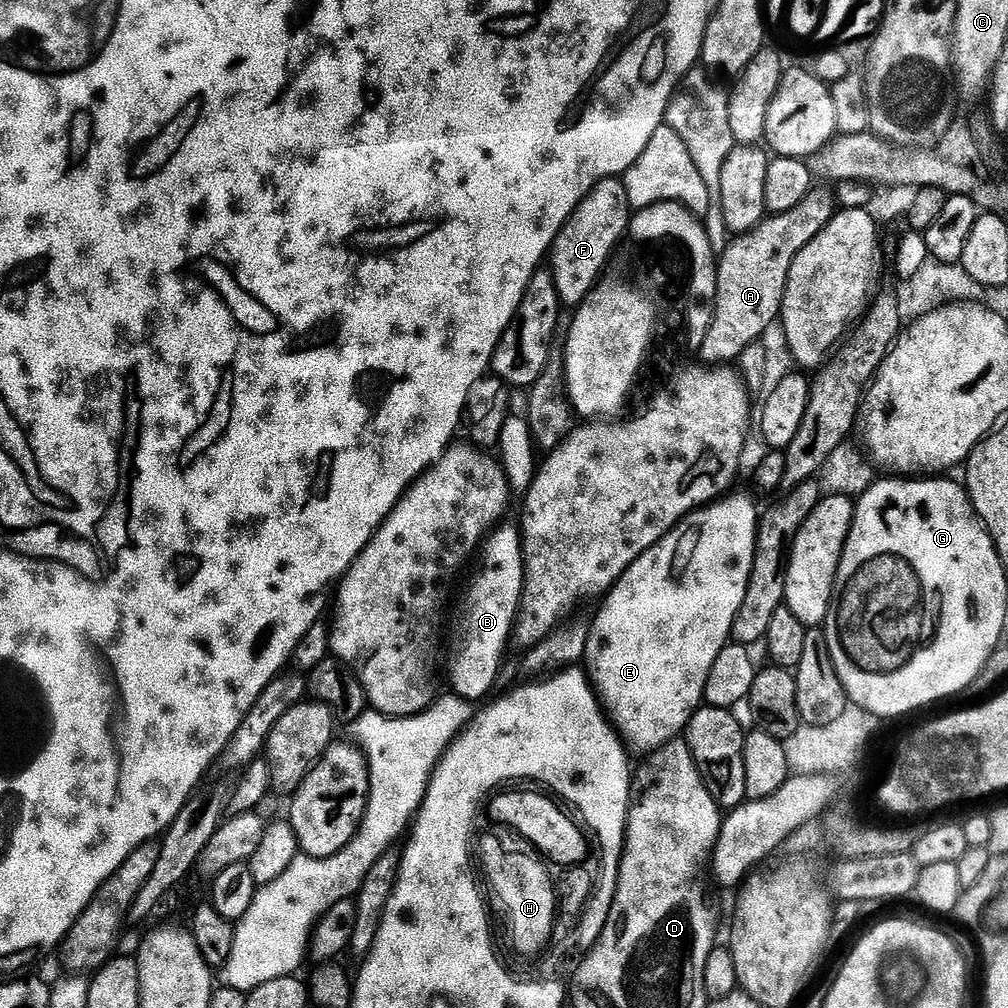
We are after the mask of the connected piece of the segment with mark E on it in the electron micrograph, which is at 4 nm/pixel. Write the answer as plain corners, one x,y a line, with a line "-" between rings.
735,492
725,494
719,500
706,504
702,508
697,508
696,511
685,516
672,531
666,533
653,548
642,553
620,576
619,580
607,590
603,597
605,599
604,605
597,610
596,616
594,615
591,619
592,629
588,635
588,645
584,651
583,659
586,664
588,662
587,667
591,679
598,689
603,703
614,717
623,739
633,749
636,747
638,751
644,752
643,754
651,754
657,748
661,748
662,745
669,744
671,740
677,739
687,729
690,718
704,704
706,678
710,678
710,670
714,667
718,654
722,654
724,647
730,643
734,620
738,610
742,610
742,602
746,599
746,592
750,586
752,571
756,562
756,537
760,533
762,512
761,509
756,509
755,502
746,493

